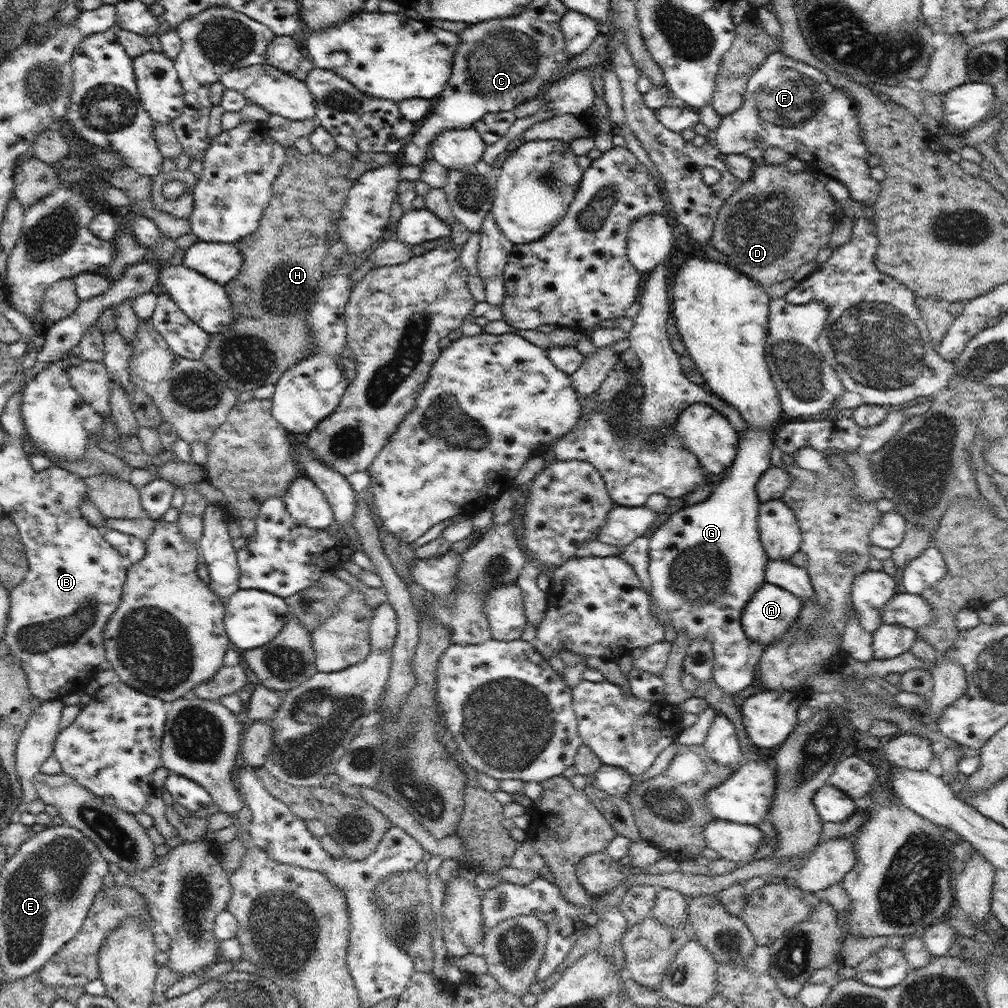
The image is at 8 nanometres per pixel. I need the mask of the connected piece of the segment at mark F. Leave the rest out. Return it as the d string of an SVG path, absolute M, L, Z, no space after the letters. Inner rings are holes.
M779 50L769 54L756 72L752 73L744 92L744 104L736 112L724 115L710 136L714 146L726 155L744 154L750 148L760 148L762 151L769 146L781 148L792 157L804 160L806 167L814 166L828 177L842 182L848 188L851 198L865 206L873 205L880 194L880 181L870 176L868 156L871 154L864 142L857 104L852 95L836 88L822 70L802 60L794 60Z

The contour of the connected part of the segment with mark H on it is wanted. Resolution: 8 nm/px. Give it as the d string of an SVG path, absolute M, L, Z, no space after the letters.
M290 146L286 151L286 158L278 178L272 184L272 200L268 204L267 208L264 208L264 214L260 219L259 228L252 232L248 237L240 240L239 247L240 253L243 257L243 266L240 273L236 278L232 279L230 282L226 283L225 290L230 296L230 301L232 302L232 307L234 310L234 324L217 336L212 336L208 348L204 351L202 355L201 362L208 366L209 370L212 370L220 379L227 382L230 387L240 394L244 391L254 391L256 388L262 388L266 384L276 384L278 380L293 366L298 364L298 362L308 359L310 354L316 350L316 337L314 337L314 331L312 330L312 325L308 323L308 314L310 314L313 305L316 303L317 297L319 296L319 291L321 288L323 273L321 270L321 263L323 260L330 255L330 247L340 240L340 229L342 221L342 208L344 208L346 198L354 184L355 179L357 179L363 172L374 170L386 163L392 161L392 156L388 153L377 153L377 152L346 152L344 148L337 147L330 156L322 156L320 152L312 152L308 156L300 154L296 150L296 146Z

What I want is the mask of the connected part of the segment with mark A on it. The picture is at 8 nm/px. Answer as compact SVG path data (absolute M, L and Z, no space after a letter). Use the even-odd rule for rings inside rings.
M764 582L742 611L742 628L750 639L767 647L776 643L800 615L802 601L792 592Z

